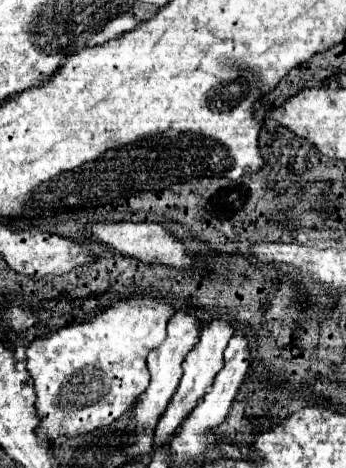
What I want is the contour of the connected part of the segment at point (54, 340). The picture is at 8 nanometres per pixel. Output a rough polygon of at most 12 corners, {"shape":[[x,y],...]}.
{"shape":[[116,302],[26,348],[42,434],[118,420],[174,308]]}

